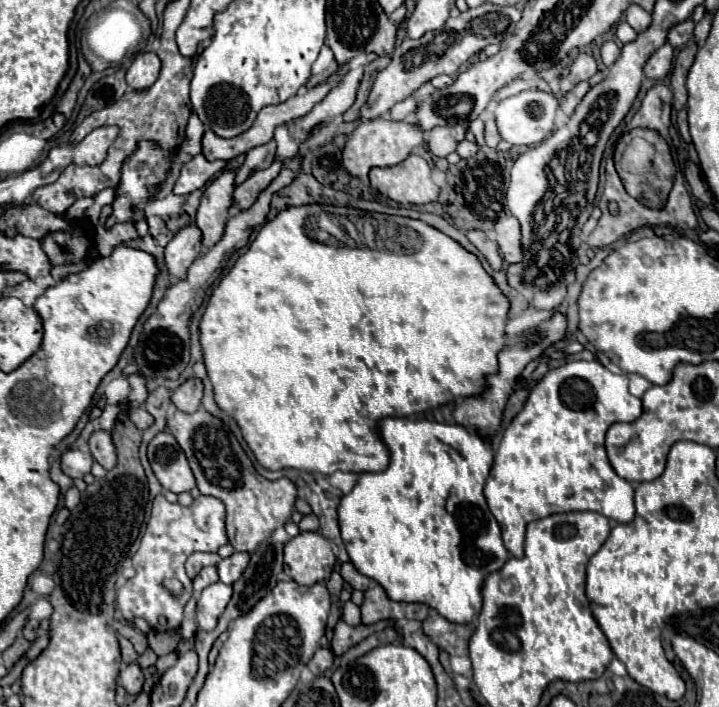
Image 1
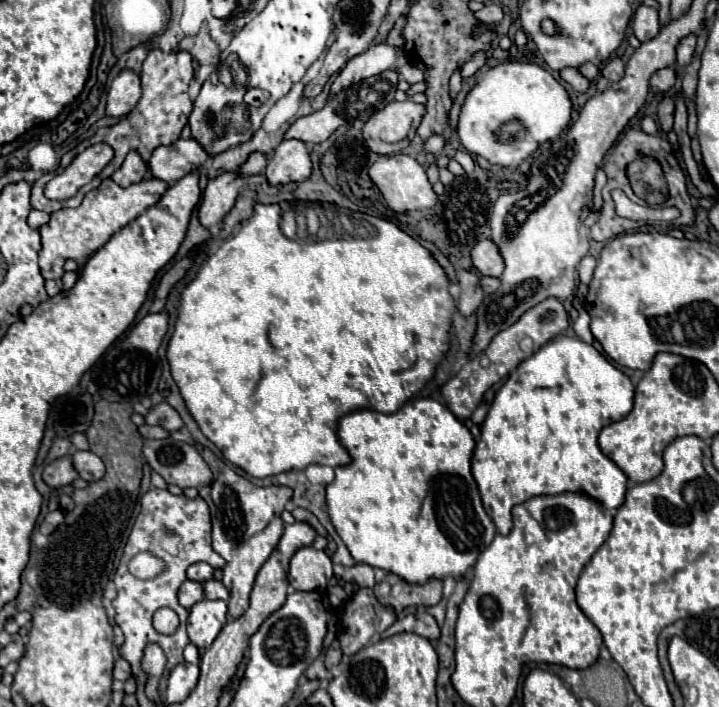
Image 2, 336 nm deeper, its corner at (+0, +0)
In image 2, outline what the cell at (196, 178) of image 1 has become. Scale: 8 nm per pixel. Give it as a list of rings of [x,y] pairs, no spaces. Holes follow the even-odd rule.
[[[105,179],[101,185],[93,191],[89,191],[81,205],[75,209],[59,209],[51,213],[51,221],[41,227],[41,243],[43,249],[39,251],[39,267],[45,279],[61,279],[63,277],[63,265],[67,259],[87,259],[93,255],[99,247],[103,247],[113,233],[117,233],[121,227],[131,223],[135,217],[139,217],[147,207],[155,205],[161,195],[165,193],[167,183],[159,179],[141,181],[139,185],[131,185],[127,189],[121,189],[115,181]]]

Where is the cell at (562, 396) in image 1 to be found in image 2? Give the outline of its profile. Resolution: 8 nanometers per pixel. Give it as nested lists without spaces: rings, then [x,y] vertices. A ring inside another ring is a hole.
[[[557,335],[519,363],[519,367],[507,377],[505,385],[495,393],[489,413],[481,425],[481,439],[477,441],[471,459],[471,471],[479,485],[483,507],[493,519],[497,533],[507,535],[511,531],[511,509],[515,505],[539,495],[583,491],[607,509],[623,505],[627,477],[609,457],[603,455],[597,435],[605,425],[621,421],[631,411],[633,393],[635,389],[631,379],[593,345],[581,341],[579,337]]]

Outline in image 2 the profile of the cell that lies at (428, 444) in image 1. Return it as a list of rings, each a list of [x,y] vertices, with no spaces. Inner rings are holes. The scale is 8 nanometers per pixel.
[[[417,397],[391,415],[369,409],[347,413],[339,419],[337,437],[351,455],[351,463],[335,467],[335,479],[331,485],[327,485],[327,507],[335,531],[349,547],[355,561],[391,571],[409,583],[425,583],[431,577],[445,579],[447,575],[461,579],[469,565],[477,561],[479,553],[497,535],[493,521],[481,505],[479,489],[471,475],[471,455],[475,449],[475,439],[469,429],[439,401]],[[441,473],[459,473],[461,479],[461,501],[457,509],[453,509],[453,525],[433,525],[433,529],[427,531],[415,529],[429,483]]]

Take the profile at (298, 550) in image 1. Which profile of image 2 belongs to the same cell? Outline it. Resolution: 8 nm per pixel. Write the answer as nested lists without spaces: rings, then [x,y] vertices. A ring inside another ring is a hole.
[[[303,547],[293,555],[289,567],[289,583],[295,591],[327,589],[331,577],[333,577],[333,565],[325,551]]]

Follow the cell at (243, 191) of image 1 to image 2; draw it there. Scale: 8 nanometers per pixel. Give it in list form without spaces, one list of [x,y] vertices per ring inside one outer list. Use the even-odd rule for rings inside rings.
[[[285,139],[275,147],[273,155],[269,157],[265,177],[271,185],[305,181],[309,179],[311,169],[313,167],[307,145],[299,139]]]

